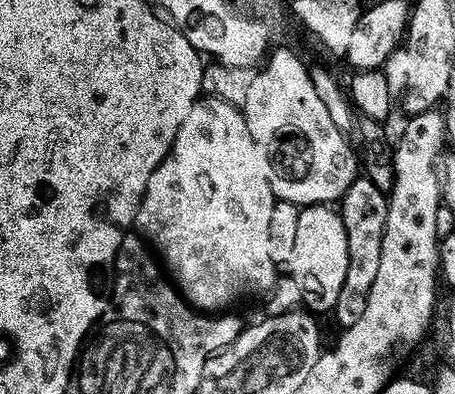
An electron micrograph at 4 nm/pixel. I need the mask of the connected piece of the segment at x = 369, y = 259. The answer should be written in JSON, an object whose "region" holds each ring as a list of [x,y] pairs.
{"region":[[[364,175],[359,176],[341,197],[338,212],[346,228],[348,263],[346,279],[343,280],[342,290],[339,291],[336,305],[332,310],[332,315],[341,324],[341,328],[345,329],[358,323],[359,316],[365,311],[365,299],[374,283],[378,263],[381,261],[381,243],[387,210],[385,192]]]}

